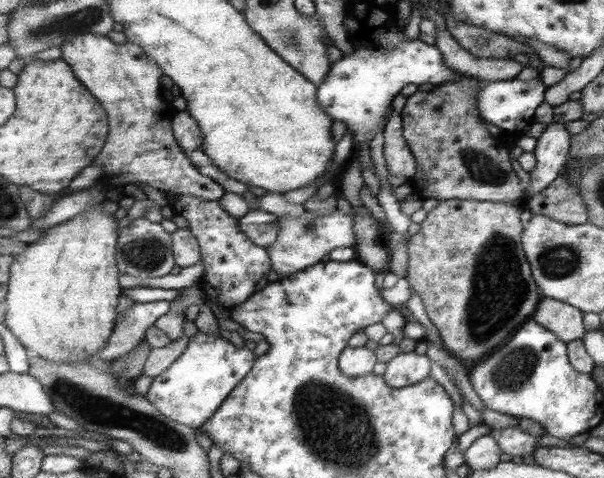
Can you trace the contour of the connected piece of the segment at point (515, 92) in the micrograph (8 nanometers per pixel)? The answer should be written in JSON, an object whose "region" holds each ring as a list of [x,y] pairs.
{"region":[[[517,78],[509,81],[475,80],[477,80],[477,88],[479,88],[477,110],[479,110],[482,119],[487,120],[493,126],[499,127],[505,135],[515,136],[520,135],[522,130],[535,122],[535,111],[545,101],[547,90],[542,81],[535,79],[523,82]]]}

